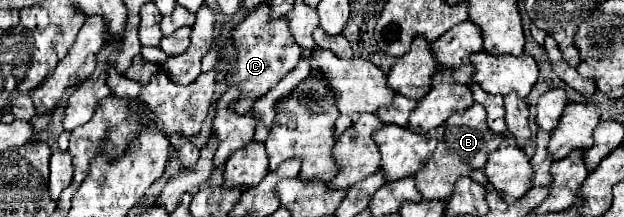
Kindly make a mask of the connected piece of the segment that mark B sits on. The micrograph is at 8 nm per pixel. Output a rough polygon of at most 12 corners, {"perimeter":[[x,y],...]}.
{"perimeter":[[474,103],[426,137],[438,141],[414,175],[426,201],[484,169],[502,135]]}

